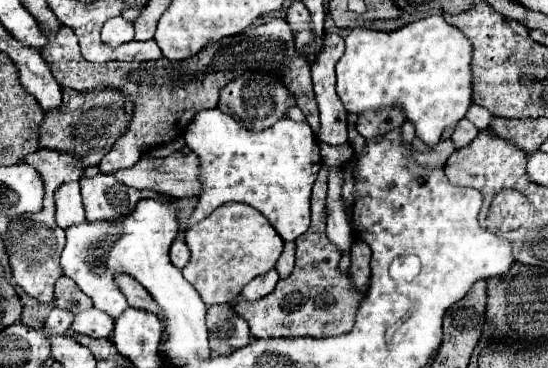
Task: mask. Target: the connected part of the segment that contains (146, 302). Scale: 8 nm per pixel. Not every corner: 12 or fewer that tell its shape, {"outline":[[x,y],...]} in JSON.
{"outline":[[126,273],[114,281],[130,307],[160,313],[148,291]]}

